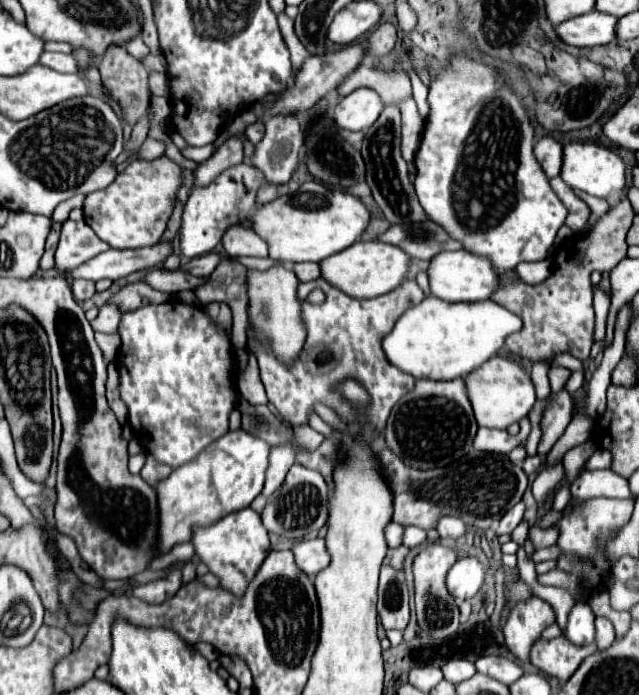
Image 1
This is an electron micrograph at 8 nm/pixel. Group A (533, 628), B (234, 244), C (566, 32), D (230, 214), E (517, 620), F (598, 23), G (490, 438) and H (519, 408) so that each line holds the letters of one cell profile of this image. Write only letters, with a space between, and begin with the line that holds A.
A E
B
C F
D
G
H

